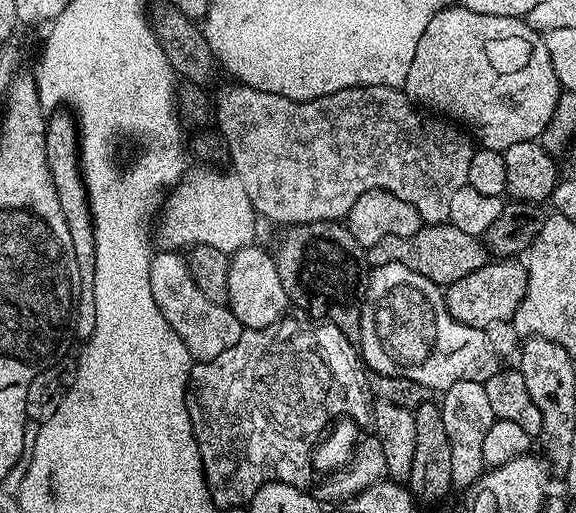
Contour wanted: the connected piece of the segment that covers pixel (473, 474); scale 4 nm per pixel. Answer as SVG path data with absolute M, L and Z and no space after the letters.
M456 382L441 393L440 407L444 418L444 430L452 445L452 482L454 488L465 490L487 471L484 462L484 434L495 420L492 405L488 402L485 384L480 382Z

